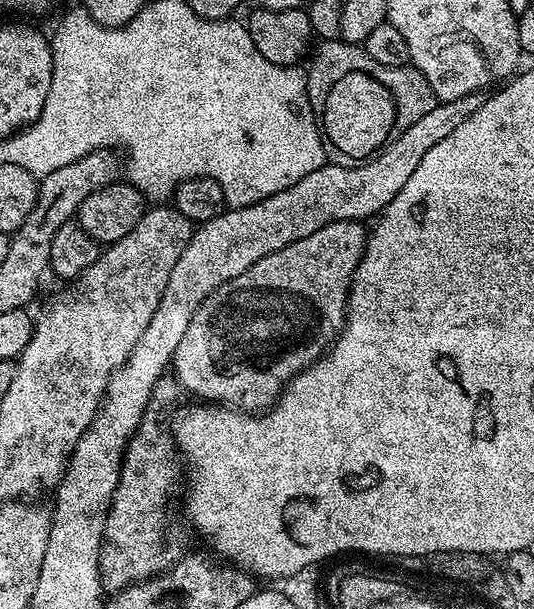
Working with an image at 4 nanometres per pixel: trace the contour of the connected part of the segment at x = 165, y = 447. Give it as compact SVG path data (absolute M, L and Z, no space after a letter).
M150 408L145 412L143 420L138 424L134 436L128 441L128 446L124 450L118 486L112 496L104 524L104 539L100 544L100 581L105 591L125 590L127 586L135 586L145 582L147 578L155 578L156 575L171 570L184 557L185 523L182 521L181 511L180 514L176 511L176 497L179 494L181 497L185 478L182 459L170 433L169 423L166 418L164 422L162 411Z

